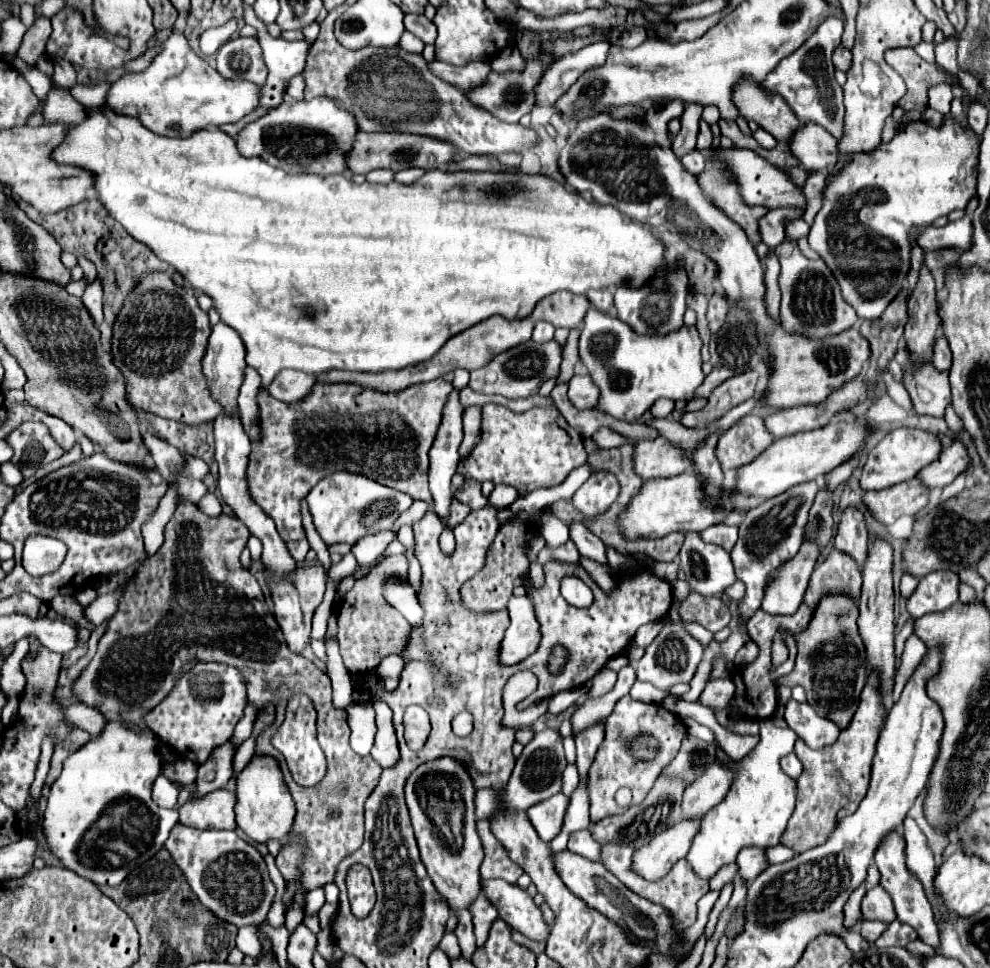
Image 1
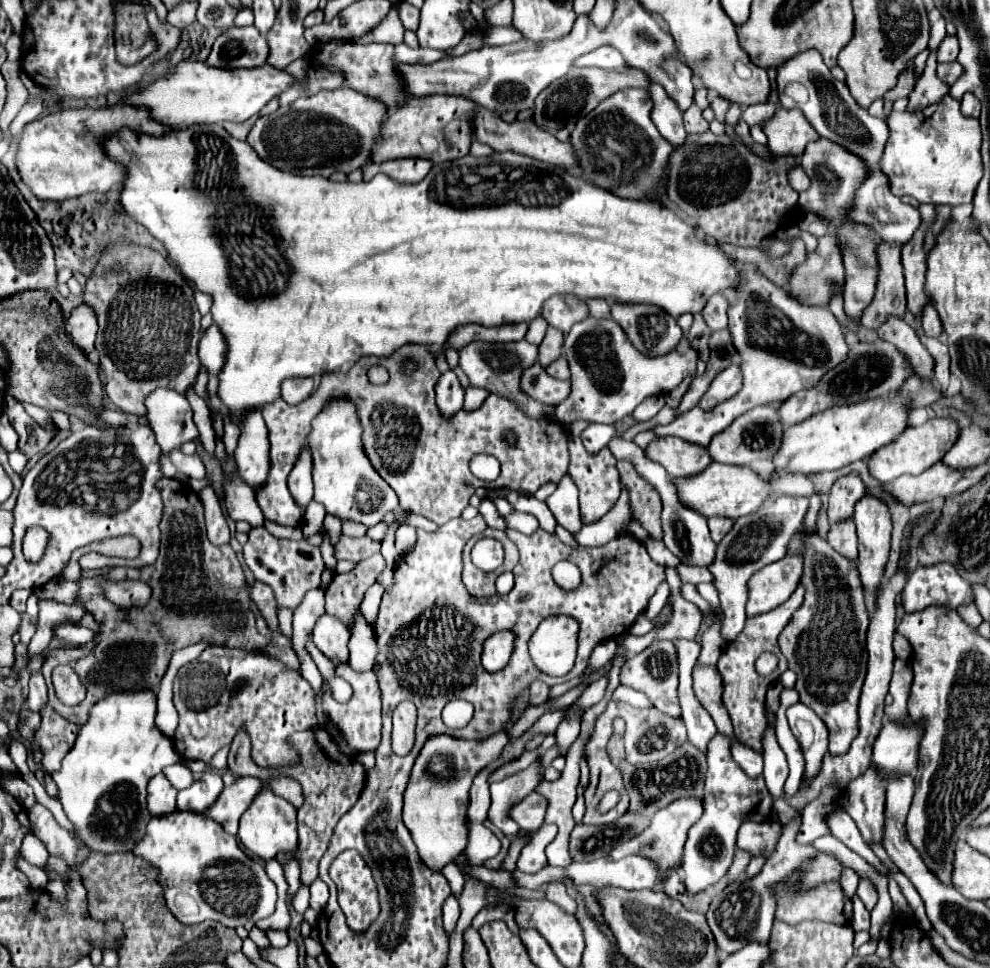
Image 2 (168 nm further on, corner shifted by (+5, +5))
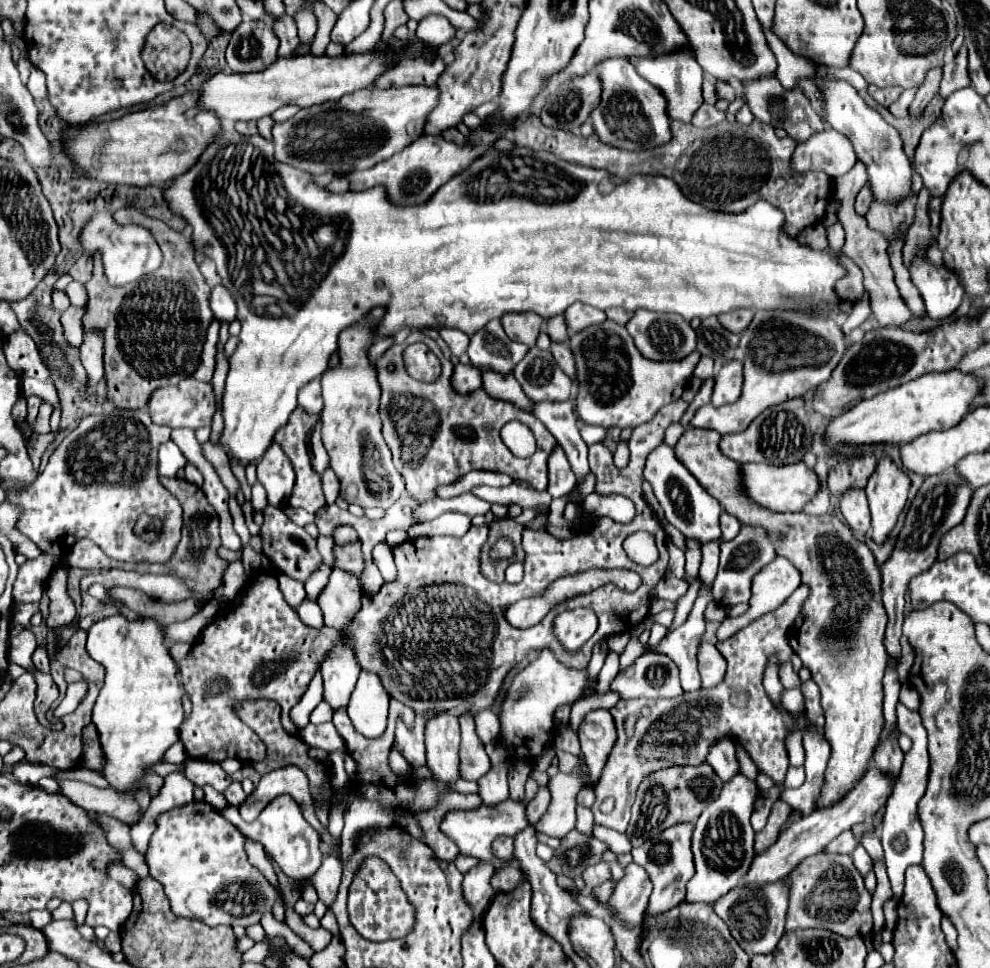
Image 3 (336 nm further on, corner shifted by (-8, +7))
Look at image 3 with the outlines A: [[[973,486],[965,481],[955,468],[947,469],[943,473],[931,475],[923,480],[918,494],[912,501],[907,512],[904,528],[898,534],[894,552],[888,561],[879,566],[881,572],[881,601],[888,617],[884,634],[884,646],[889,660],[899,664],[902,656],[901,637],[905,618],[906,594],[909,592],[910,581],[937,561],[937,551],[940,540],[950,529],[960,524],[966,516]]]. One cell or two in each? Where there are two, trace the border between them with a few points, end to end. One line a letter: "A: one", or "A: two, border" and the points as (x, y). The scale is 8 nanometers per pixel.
A: one

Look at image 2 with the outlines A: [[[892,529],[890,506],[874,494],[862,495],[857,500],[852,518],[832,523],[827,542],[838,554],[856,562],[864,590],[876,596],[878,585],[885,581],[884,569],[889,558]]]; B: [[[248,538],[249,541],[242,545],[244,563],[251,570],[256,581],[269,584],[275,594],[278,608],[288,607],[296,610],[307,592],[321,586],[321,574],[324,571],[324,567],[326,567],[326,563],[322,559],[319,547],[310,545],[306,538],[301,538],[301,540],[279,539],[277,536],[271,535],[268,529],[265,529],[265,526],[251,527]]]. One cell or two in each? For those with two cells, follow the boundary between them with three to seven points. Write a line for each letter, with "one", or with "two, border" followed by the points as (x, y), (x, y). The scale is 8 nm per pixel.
A: two, border (852, 518), (857, 537), (856, 561)
B: one

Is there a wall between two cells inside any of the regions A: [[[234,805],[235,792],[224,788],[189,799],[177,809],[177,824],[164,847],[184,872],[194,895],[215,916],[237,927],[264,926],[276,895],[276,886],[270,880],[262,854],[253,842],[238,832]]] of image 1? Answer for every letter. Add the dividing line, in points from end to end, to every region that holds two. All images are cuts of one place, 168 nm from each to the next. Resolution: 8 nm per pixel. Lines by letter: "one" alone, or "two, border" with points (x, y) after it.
A: two, border (177, 824), (185, 824), (198, 829), (236, 830)

